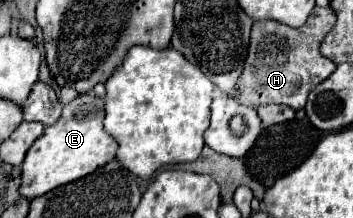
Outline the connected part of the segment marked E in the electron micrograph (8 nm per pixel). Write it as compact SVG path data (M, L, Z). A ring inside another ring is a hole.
M92 93L78 95L74 101L64 105L60 119L54 125L46 127L44 135L28 149L22 163L22 183L18 193L26 199L34 199L60 185L82 179L114 159L118 143L104 131L102 119L104 101Z

